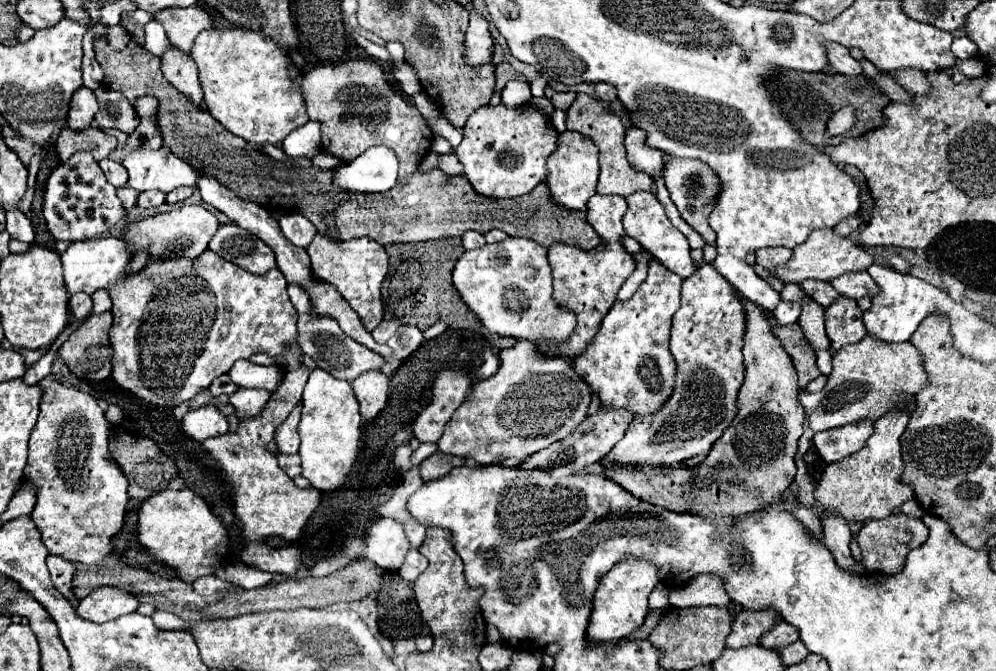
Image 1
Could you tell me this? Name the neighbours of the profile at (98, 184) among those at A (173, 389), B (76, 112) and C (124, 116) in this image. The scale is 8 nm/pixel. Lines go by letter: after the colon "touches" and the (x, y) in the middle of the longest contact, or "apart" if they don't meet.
A: touches (85, 239)
B: apart
C: apart

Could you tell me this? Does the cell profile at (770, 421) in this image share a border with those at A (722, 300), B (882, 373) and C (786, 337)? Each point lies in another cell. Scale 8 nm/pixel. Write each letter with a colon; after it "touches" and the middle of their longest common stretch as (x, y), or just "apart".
A: touches (743, 374)
B: touches (801, 405)
C: touches (787, 354)

